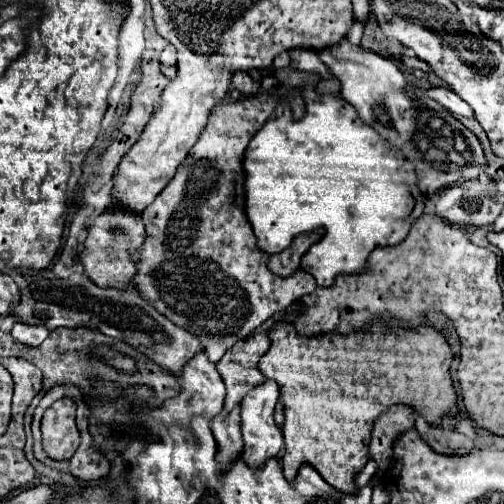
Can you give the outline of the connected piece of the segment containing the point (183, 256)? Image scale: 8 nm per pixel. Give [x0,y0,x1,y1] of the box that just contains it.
[135,92,317,362]

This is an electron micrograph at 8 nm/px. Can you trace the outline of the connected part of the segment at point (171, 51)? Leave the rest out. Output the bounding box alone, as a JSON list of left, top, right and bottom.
[160,44,177,68]

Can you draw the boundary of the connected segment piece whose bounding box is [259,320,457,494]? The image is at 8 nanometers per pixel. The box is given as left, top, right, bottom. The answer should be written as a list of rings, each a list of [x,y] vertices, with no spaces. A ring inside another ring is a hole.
[[[373,320],[367,328],[353,330],[349,334],[327,332],[315,336],[299,336],[295,324],[277,322],[269,328],[271,346],[259,360],[259,372],[279,384],[281,400],[285,402],[285,456],[283,472],[287,480],[293,480],[299,466],[309,462],[317,472],[341,492],[357,492],[353,482],[355,474],[363,468],[363,444],[371,440],[371,426],[381,412],[391,404],[403,402],[417,408],[431,424],[439,424],[439,416],[445,412],[457,412],[455,388],[449,376],[453,354],[445,336],[429,324],[417,328],[391,326],[383,320]]]

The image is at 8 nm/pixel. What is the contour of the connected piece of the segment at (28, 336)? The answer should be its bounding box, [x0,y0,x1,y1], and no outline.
[11,322,49,346]

